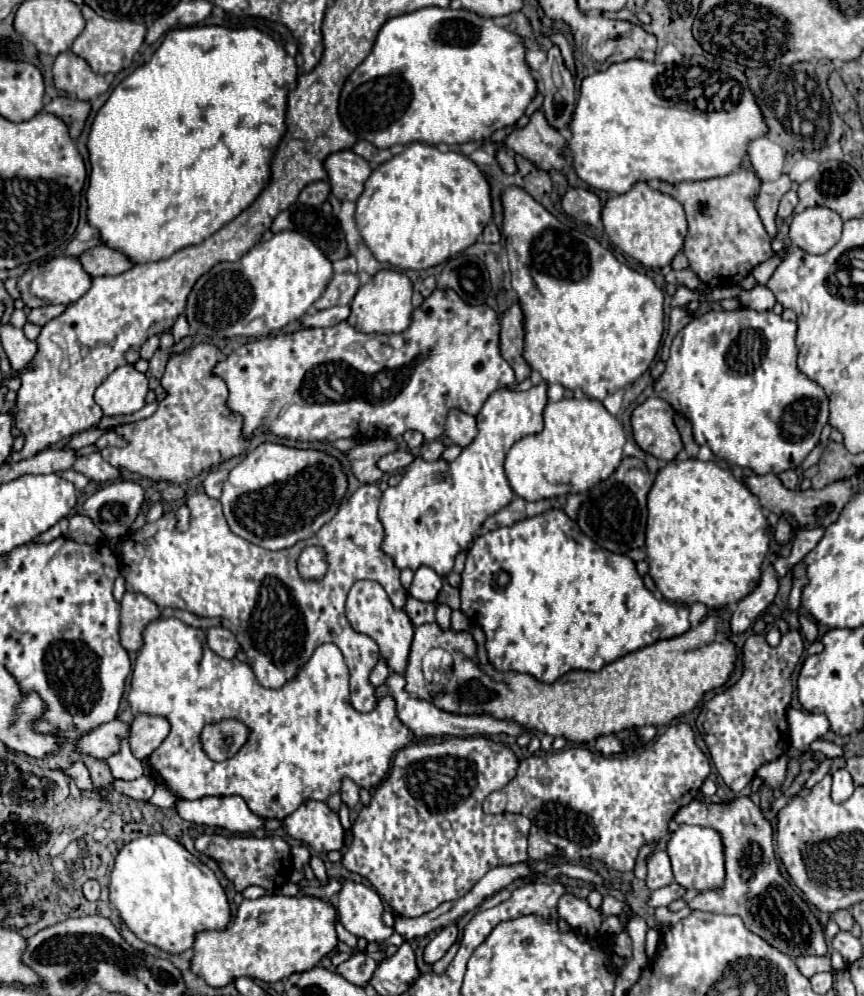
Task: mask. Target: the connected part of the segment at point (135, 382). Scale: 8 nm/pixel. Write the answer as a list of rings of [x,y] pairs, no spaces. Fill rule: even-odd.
[[[124,365],[108,375],[108,379],[96,389],[94,399],[104,417],[120,417],[142,409],[148,391],[148,377],[138,373],[132,365]]]

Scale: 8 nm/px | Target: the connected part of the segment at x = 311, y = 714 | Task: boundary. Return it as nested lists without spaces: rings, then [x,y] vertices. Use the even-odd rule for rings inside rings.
[[[160,617],[160,619],[152,621],[152,623],[146,627],[146,631],[144,631],[144,647],[138,651],[138,659],[136,659],[134,673],[132,673],[132,689],[130,689],[130,695],[128,695],[128,703],[130,703],[130,709],[134,711],[134,715],[138,715],[138,713],[164,715],[164,717],[170,721],[170,725],[172,725],[170,735],[168,735],[168,737],[162,741],[162,745],[150,755],[150,765],[158,771],[160,779],[164,779],[164,783],[166,783],[178,797],[182,797],[182,799],[202,799],[202,797],[208,797],[208,795],[240,795],[240,797],[244,797],[244,801],[248,803],[248,807],[250,807],[252,811],[256,811],[256,813],[258,813],[260,817],[264,817],[264,819],[272,819],[272,817],[284,819],[284,817],[288,817],[290,813],[294,813],[302,803],[312,801],[312,799],[316,799],[316,801],[326,801],[328,795],[332,795],[332,793],[336,793],[336,791],[340,789],[340,781],[342,781],[344,777],[350,777],[358,787],[366,787],[366,789],[376,787],[376,785],[384,779],[384,775],[388,773],[392,757],[394,757],[400,749],[404,749],[408,743],[412,743],[412,739],[414,739],[414,733],[398,719],[398,715],[396,715],[396,701],[394,701],[394,697],[392,697],[392,693],[390,693],[390,689],[388,689],[386,685],[380,685],[380,687],[376,689],[376,707],[374,707],[370,713],[358,713],[358,711],[352,709],[352,705],[348,703],[348,667],[346,667],[346,663],[344,663],[342,653],[338,651],[338,647],[336,647],[334,643],[324,643],[324,645],[320,645],[320,647],[312,653],[312,657],[308,659],[308,663],[300,665],[298,675],[292,677],[290,681],[286,681],[280,689],[266,689],[266,687],[262,687],[262,685],[256,681],[256,675],[254,675],[254,671],[250,669],[250,665],[240,663],[237,658],[232,660],[218,656],[206,645],[206,633],[204,633],[202,629],[194,629],[194,627],[186,625],[184,621],[180,621],[180,619],[176,619],[176,617],[170,617],[170,619]],[[198,643],[202,645],[202,661],[200,661],[200,663],[198,663]],[[230,717],[232,717],[232,719],[240,719],[242,723],[246,723],[248,729],[250,729],[250,737],[248,737],[248,743],[240,749],[240,753],[238,753],[236,757],[232,757],[232,759],[228,759],[228,761],[222,761],[222,763],[216,763],[216,761],[208,759],[208,755],[204,755],[204,751],[202,751],[202,747],[200,747],[200,731],[202,731],[202,727],[208,725],[208,723],[216,723],[216,721],[230,719]]]

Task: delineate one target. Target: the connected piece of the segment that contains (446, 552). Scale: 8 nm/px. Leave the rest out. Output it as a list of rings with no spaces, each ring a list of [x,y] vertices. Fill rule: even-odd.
[[[544,381],[520,393],[496,391],[476,415],[478,435],[462,449],[454,463],[444,459],[424,461],[416,457],[406,467],[402,481],[384,491],[378,509],[378,517],[384,525],[382,551],[400,571],[430,567],[440,577],[452,573],[456,555],[472,545],[482,523],[512,503],[514,491],[504,473],[504,459],[516,441],[542,429],[546,401]],[[430,491],[434,491],[432,497]]]

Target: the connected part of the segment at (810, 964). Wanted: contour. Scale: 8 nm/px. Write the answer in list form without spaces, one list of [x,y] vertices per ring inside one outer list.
[[[830,955],[824,957],[804,957],[804,959],[796,959],[796,965],[800,967],[800,973],[806,977],[812,977],[816,973],[824,973],[824,971],[832,971],[830,965]]]

